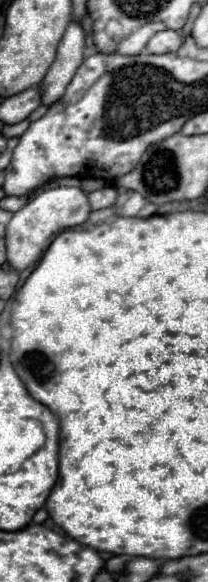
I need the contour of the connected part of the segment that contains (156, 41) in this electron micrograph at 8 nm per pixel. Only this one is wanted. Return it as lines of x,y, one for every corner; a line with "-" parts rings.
162,30
150,38
146,44
148,54
168,54
176,52
182,46
182,34
176,30

